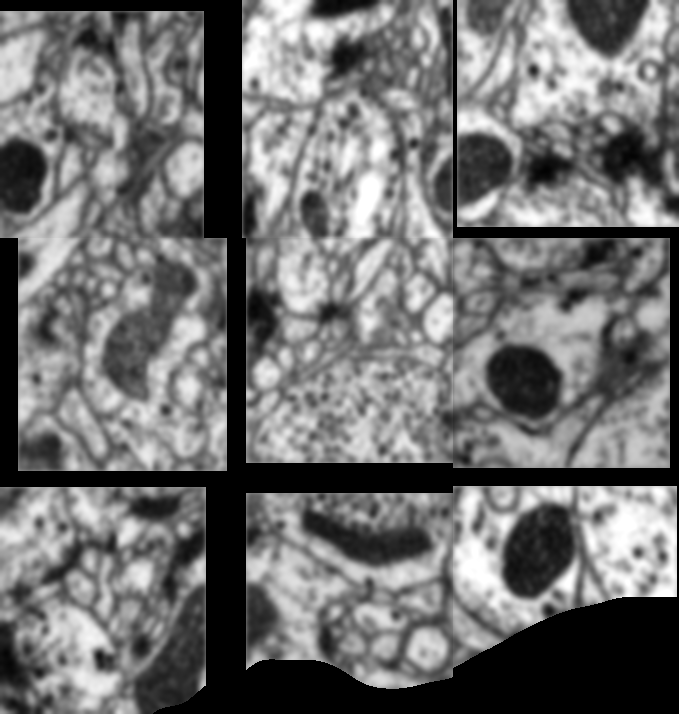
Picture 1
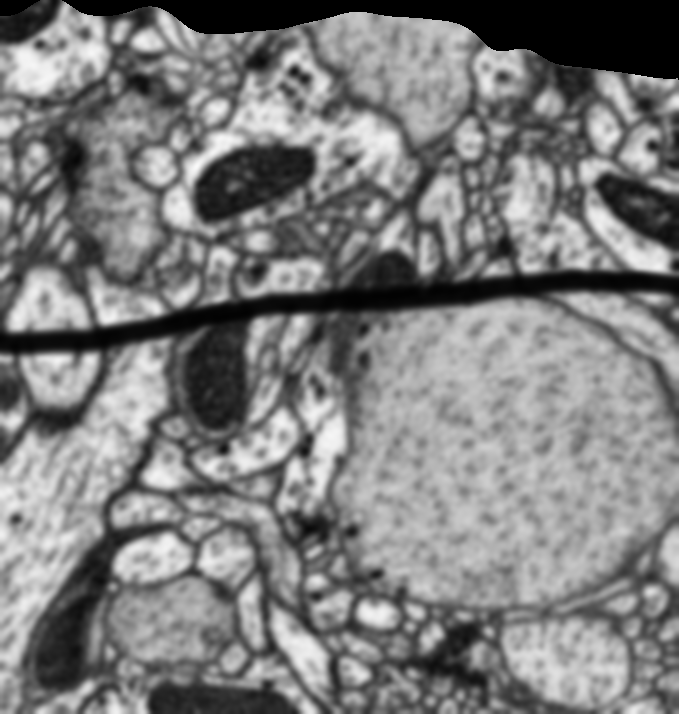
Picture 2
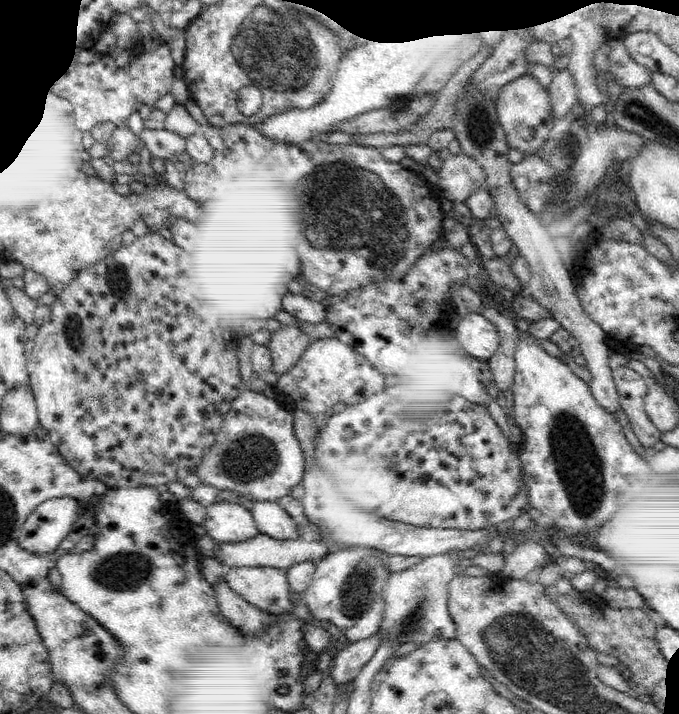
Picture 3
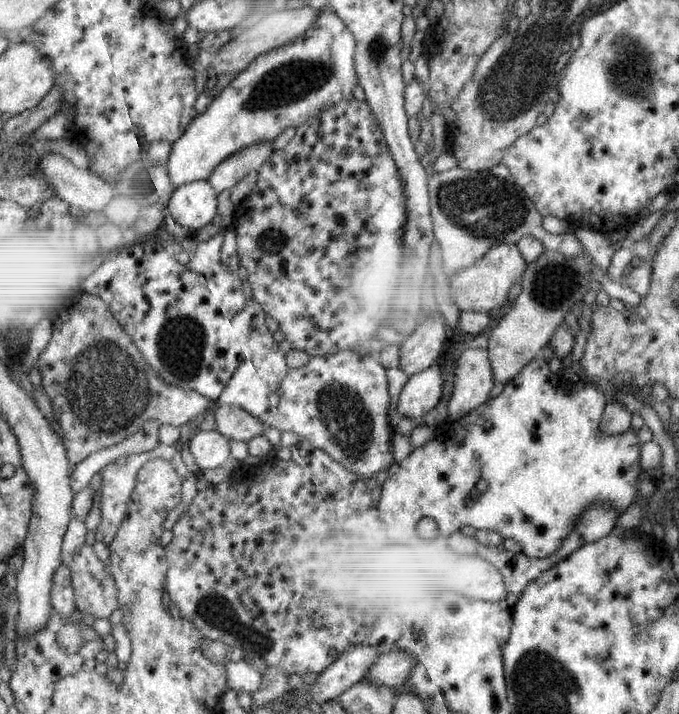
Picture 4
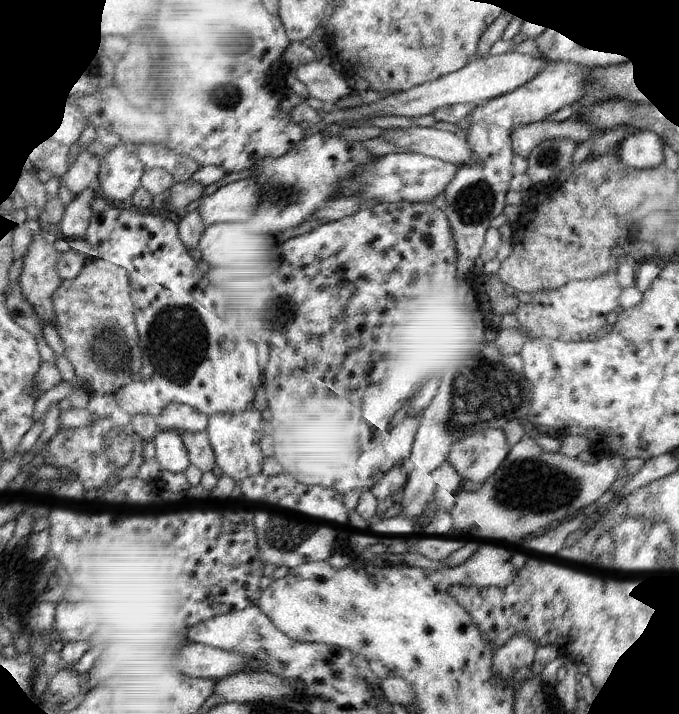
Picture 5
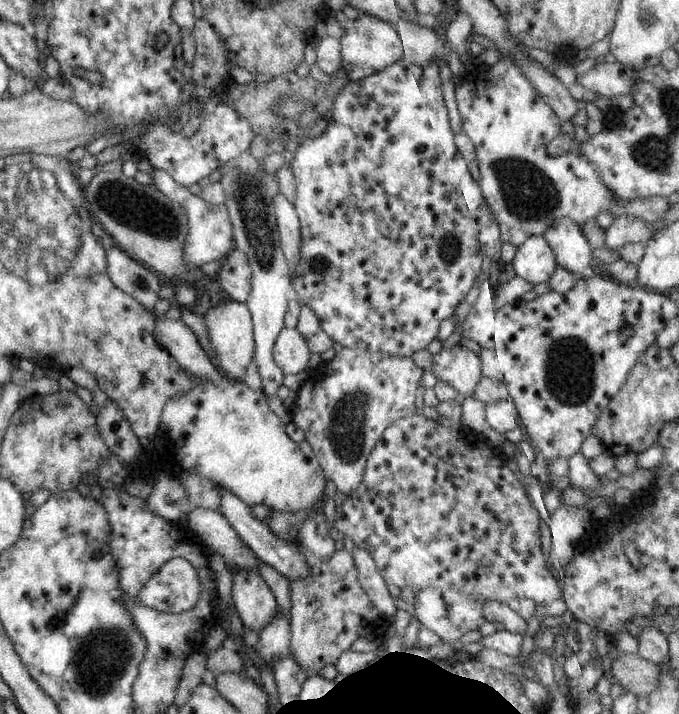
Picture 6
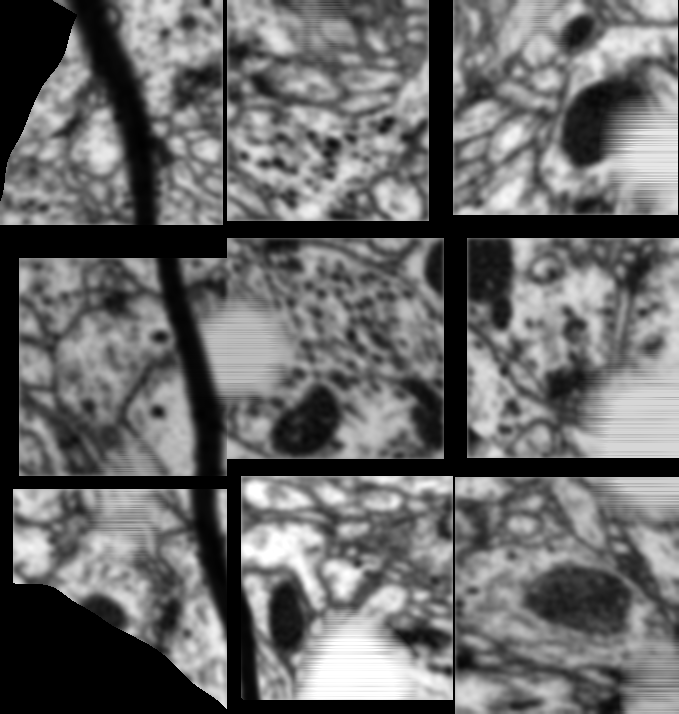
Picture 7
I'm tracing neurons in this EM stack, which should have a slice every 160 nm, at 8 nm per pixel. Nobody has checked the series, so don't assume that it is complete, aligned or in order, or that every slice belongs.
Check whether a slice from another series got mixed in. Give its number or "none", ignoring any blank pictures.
2

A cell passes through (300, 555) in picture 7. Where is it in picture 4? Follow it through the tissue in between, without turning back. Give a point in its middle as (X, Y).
(485, 287)

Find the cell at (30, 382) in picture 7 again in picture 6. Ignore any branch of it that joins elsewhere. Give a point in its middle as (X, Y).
(253, 603)

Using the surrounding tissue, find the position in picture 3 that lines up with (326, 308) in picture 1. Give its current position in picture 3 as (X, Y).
(298, 405)

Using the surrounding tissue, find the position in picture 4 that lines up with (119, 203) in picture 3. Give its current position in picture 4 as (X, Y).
(154, 608)

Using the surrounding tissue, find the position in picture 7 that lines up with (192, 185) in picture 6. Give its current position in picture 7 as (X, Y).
(332, 562)

